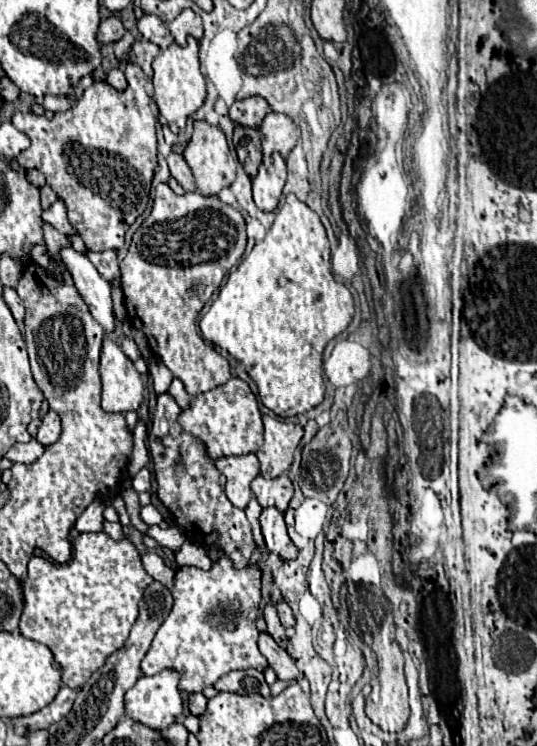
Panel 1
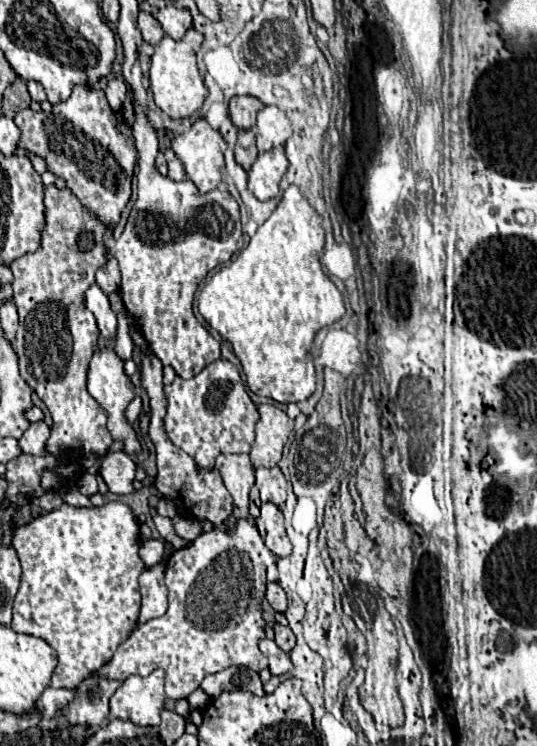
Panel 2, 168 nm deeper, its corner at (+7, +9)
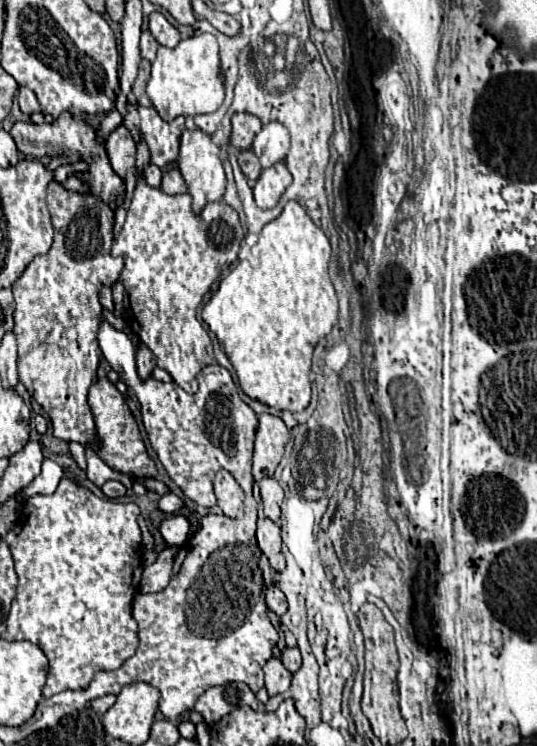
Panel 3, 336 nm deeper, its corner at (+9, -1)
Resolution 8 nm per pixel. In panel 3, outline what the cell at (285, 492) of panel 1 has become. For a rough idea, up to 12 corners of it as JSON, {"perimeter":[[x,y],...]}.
{"perimeter":[[274,478],[260,482],[264,516],[280,518],[284,490]]}

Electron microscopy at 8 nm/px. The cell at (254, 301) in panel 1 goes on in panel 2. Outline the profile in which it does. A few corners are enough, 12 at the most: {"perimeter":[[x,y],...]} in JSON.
{"perimeter":[[288,186],[198,296],[256,396],[316,390],[338,322],[324,230]]}

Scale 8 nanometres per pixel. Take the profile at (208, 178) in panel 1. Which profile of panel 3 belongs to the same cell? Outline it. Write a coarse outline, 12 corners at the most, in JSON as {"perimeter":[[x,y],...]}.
{"perimeter":[[184,130],[178,168],[192,212],[226,192],[220,148]]}

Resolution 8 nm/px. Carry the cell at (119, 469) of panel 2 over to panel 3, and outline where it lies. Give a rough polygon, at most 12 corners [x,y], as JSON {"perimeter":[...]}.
{"perimeter":[[108,480],[102,492],[108,498],[120,498],[126,488],[118,480]]}

